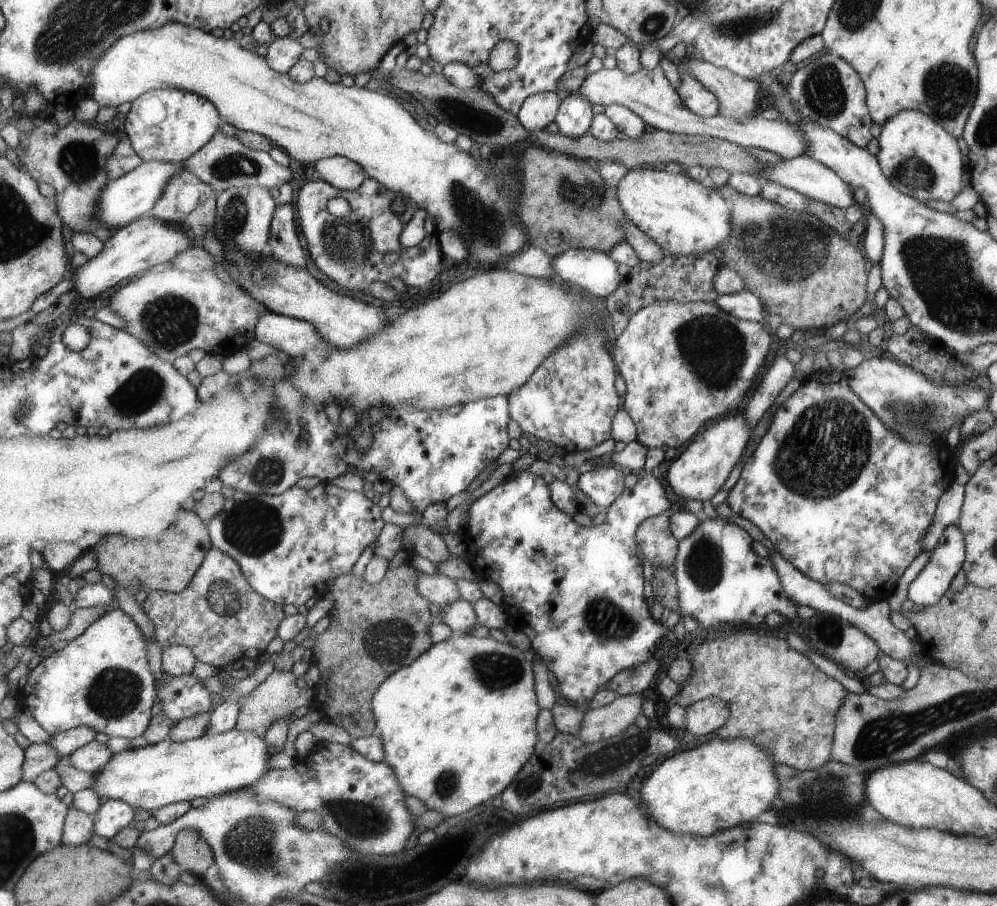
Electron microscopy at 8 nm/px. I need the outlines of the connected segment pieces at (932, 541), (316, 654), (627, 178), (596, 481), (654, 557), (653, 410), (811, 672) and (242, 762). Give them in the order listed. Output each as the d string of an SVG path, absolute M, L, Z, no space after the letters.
M951 483L937 501L935 516L923 537L920 538L920 552L931 552L937 544L945 526L956 524L964 497L964 487Z
M406 561L395 569L387 569L383 578L374 585L352 572L342 574L333 581L330 589L332 608L327 614L330 623L324 632L314 635L312 660L321 672L321 679L313 685L313 690L325 721L344 728L351 739L376 734L372 713L372 698L376 690L397 669L415 661L432 645L428 631L433 622L432 609L428 599L424 599L416 590L417 575L417 571Z
M641 166L633 167L617 183L616 197L624 210L625 218L641 229L663 252L671 256L685 256L712 251L719 253L722 244L728 240L731 230L732 204L720 192L705 182L694 182L686 172L668 173L663 168Z
M595 467L579 475L577 486L591 500L597 510L608 506L623 492L623 472L619 468Z
M669 508L661 514L644 518L637 525L636 541L639 552L648 558L652 570L657 567L673 570L677 543L668 523L669 515L673 512L674 508Z
M655 301L640 308L628 319L621 334L611 339L610 349L626 386L623 408L635 425L636 441L646 449L676 450L691 440L693 434L699 433L709 420L715 422L727 415L727 412L735 412L741 398L747 396L771 344L765 323L757 324L735 318L713 301Z
M759 634L719 636L713 642L703 642L693 652L682 652L692 666L691 674L671 699L671 704L688 707L707 697L717 697L728 704L728 720L711 739L750 738L772 754L774 766L790 766L798 771L815 770L830 760L836 714L847 692L835 679L825 675L803 654L790 648L781 638Z
M233 728L222 733L203 734L184 741L161 741L145 747L115 753L96 776L93 789L103 800L119 799L135 808L154 813L163 803L189 802L204 796L213 798L258 781L267 770L264 739Z

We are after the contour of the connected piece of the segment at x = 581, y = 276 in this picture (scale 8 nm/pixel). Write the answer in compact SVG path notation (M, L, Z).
M568 248L564 253L551 257L555 278L577 286L594 297L604 298L617 286L617 263L613 262L605 253L591 249Z

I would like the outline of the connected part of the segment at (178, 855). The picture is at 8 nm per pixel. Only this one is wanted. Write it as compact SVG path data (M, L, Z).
M192 828L177 831L170 852L181 870L187 870L200 879L203 870L213 864L210 846Z

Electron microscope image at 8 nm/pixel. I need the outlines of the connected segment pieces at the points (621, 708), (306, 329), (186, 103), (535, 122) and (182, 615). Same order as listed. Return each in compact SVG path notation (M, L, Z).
M641 693L615 697L609 704L586 710L578 730L582 743L594 743L624 731L637 716L643 704Z
M269 310L260 314L257 319L255 338L259 342L275 346L291 359L295 355L305 354L309 349L326 353L335 349L308 322L278 315Z
M155 89L142 94L132 102L131 110L125 116L125 131L133 148L145 161L184 162L218 132L222 118L216 106L208 99L193 93L186 93L177 89Z
M553 91L538 92L529 96L515 115L519 124L527 132L540 131L555 118L557 104L559 104L557 93Z
M213 546L209 547L200 568L193 573L192 580L181 592L153 591L148 594L142 606L146 615L155 623L156 640L163 648L169 645L185 645L197 661L210 664L219 671L228 662L243 658L256 661L264 653L265 646L276 636L278 626L285 616L281 605L271 602L252 589L241 566L231 555Z

